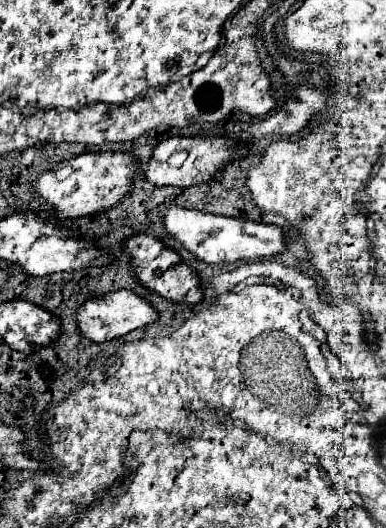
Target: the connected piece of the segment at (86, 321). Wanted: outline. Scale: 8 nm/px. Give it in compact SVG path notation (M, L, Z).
M117 290L117 292L103 294L99 298L85 302L77 312L77 322L79 322L81 334L93 342L107 342L107 340L125 336L137 328L143 328L147 324L157 322L157 318L159 318L159 314L149 304L149 300L137 296L133 290Z

